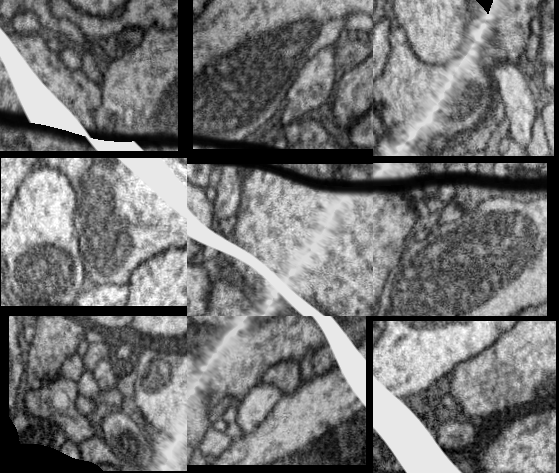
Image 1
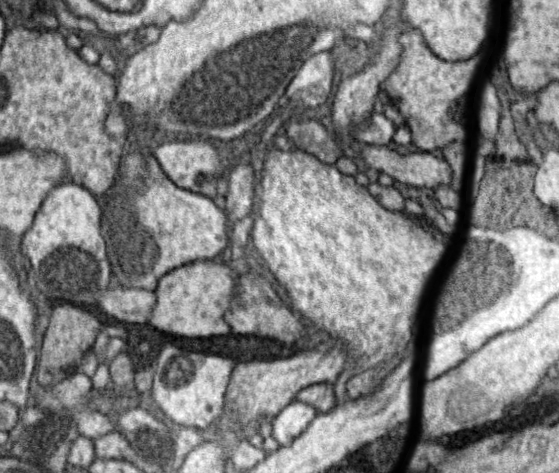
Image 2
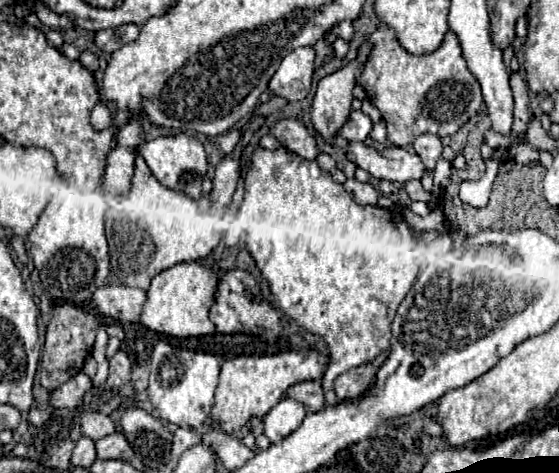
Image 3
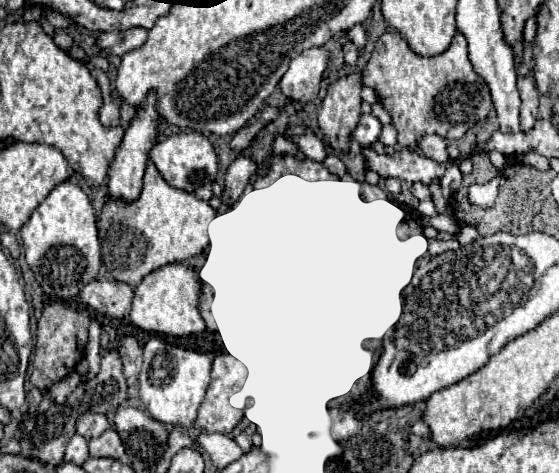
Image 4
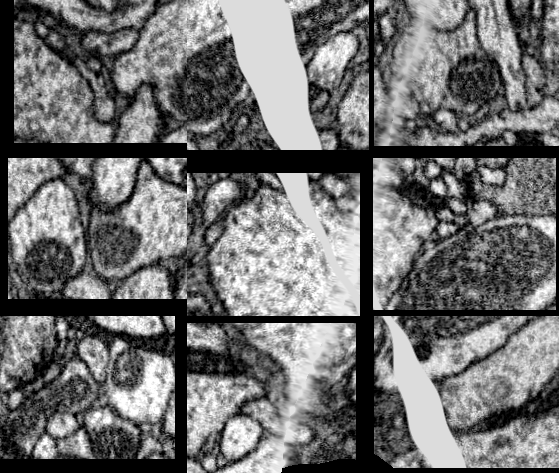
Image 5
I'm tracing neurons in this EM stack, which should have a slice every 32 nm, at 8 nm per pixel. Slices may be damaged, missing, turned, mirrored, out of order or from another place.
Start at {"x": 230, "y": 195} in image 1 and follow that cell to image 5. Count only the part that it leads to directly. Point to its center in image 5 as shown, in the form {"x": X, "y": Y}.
{"x": 226, "y": 191}

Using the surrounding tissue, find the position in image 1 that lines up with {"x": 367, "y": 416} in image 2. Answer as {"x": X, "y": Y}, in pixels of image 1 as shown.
{"x": 333, "y": 398}

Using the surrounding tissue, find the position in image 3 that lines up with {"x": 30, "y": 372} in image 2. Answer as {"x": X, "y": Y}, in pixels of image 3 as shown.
{"x": 33, "y": 373}

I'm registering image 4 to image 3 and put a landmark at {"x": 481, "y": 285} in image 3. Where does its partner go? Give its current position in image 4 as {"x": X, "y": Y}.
{"x": 472, "y": 285}

